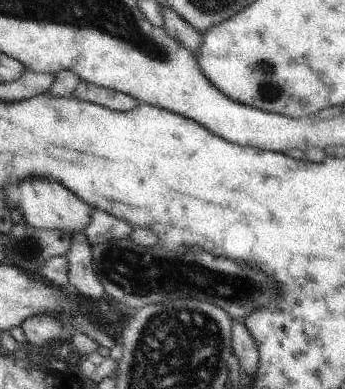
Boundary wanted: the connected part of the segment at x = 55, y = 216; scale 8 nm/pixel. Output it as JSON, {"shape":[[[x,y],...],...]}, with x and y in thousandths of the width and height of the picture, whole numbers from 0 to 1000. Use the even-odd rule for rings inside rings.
{"shape":[[[81,460],[58,481],[64,481],[64,501],[52,512],[55,527],[64,532],[70,563],[87,578],[136,591],[174,591],[191,602],[243,596],[261,578],[267,537],[243,517],[232,517],[220,501],[209,501],[197,486],[186,486],[174,470]]]}

